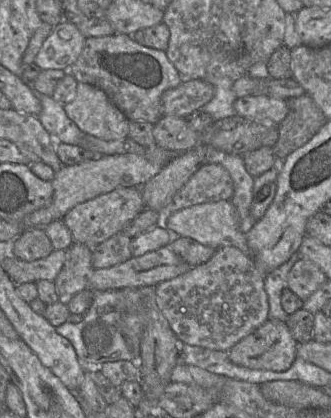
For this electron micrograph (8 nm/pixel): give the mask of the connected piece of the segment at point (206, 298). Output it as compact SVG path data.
M234 246L216 249L206 263L185 274L155 286L157 305L178 340L184 344L211 350L229 351L269 319L269 305L264 289L264 276L256 268L252 256Z

